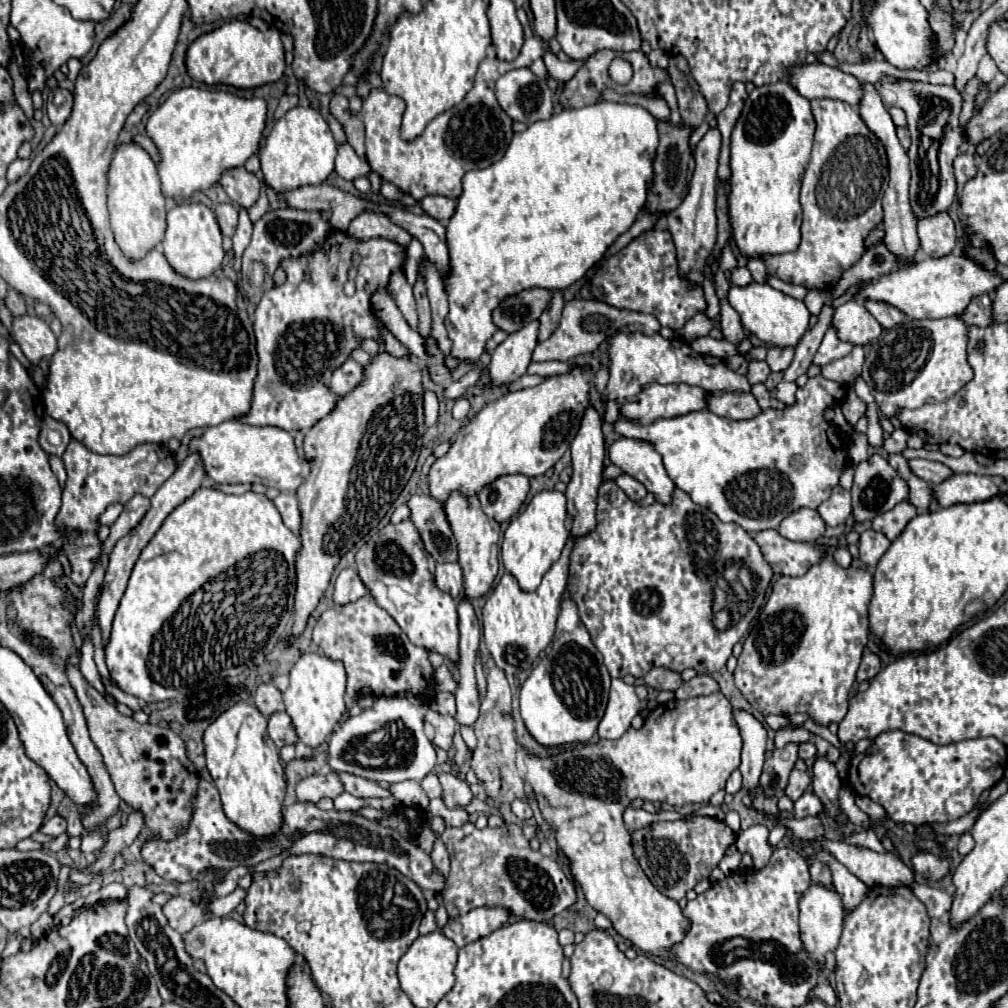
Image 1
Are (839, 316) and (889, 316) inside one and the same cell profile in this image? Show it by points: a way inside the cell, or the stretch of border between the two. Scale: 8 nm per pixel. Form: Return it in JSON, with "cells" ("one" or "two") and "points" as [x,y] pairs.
{"cells":"two","points":[[863,302],[863,304],[866,306],[866,309],[868,309],[868,311],[880,322],[880,325],[882,325],[882,327],[885,327],[885,330]]}

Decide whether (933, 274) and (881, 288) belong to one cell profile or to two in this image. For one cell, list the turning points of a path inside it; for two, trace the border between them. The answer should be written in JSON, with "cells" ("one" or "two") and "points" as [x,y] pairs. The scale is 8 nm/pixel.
{"cells":"one","points":[[907,283]]}

